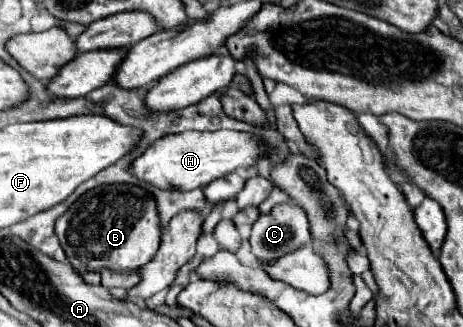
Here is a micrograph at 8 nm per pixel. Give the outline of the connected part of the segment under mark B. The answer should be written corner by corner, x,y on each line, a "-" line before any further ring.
128,184
98,186
88,190
56,220
56,236
76,272
100,272
108,268
124,274
140,270
156,254
160,234
162,228
160,220
156,220
152,194
140,186

